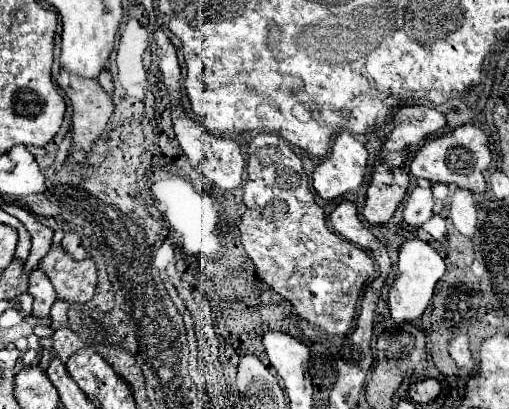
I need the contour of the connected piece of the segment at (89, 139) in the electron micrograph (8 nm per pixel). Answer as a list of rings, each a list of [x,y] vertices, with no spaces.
[[[60,70],[58,84],[60,84],[60,88],[66,92],[66,96],[72,102],[72,132],[74,132],[74,140],[72,140],[72,146],[70,146],[70,154],[72,154],[72,160],[80,162],[80,160],[86,158],[86,154],[90,152],[90,146],[94,144],[94,140],[104,130],[110,114],[114,112],[114,104],[112,104],[112,98],[106,94],[106,90],[98,84],[96,78],[80,78],[78,74]]]

